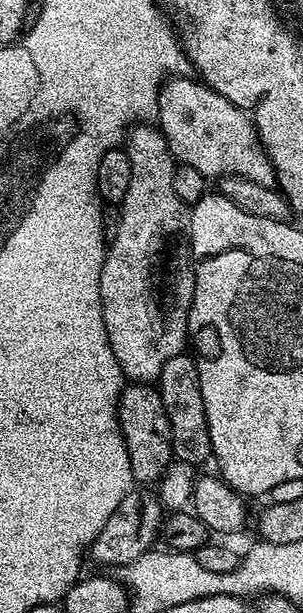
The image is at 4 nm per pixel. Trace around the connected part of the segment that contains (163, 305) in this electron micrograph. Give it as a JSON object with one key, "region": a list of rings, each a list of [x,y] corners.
{"region":[[[134,125],[131,126],[125,140],[124,149],[128,153],[128,161],[132,161],[132,178],[128,184],[128,193],[124,193],[120,204],[122,212],[118,215],[118,228],[115,229],[114,235],[109,240],[104,265],[100,269],[100,301],[102,302],[102,312],[104,313],[104,325],[108,333],[108,341],[112,345],[112,353],[116,353],[116,361],[120,365],[123,376],[127,380],[135,383],[153,384],[158,375],[164,369],[172,357],[183,354],[188,347],[188,332],[186,330],[186,317],[190,314],[190,302],[194,296],[194,276],[186,273],[182,279],[182,284],[175,289],[174,295],[166,295],[166,246],[177,237],[178,234],[185,232],[190,225],[190,207],[180,197],[176,197],[176,189],[172,186],[172,173],[175,169],[174,154],[168,149],[168,141],[163,137],[161,131],[154,125]]]}

